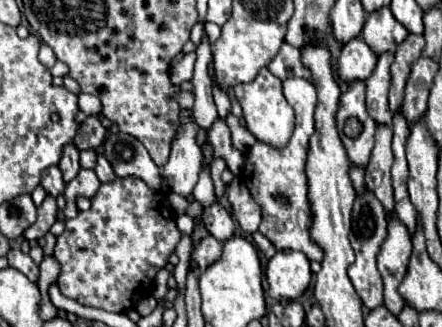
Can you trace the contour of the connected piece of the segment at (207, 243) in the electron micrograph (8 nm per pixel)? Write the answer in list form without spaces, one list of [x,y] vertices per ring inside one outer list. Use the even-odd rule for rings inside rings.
[[[209,235],[201,243],[195,245],[195,251],[191,253],[191,257],[201,269],[207,269],[207,265],[211,265],[219,259],[219,253],[223,253],[223,245],[215,237]]]

